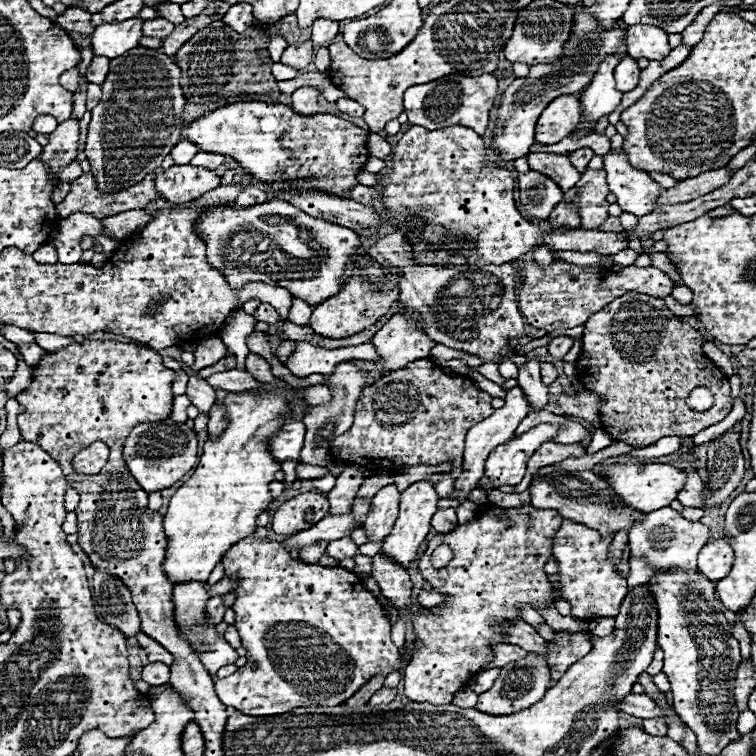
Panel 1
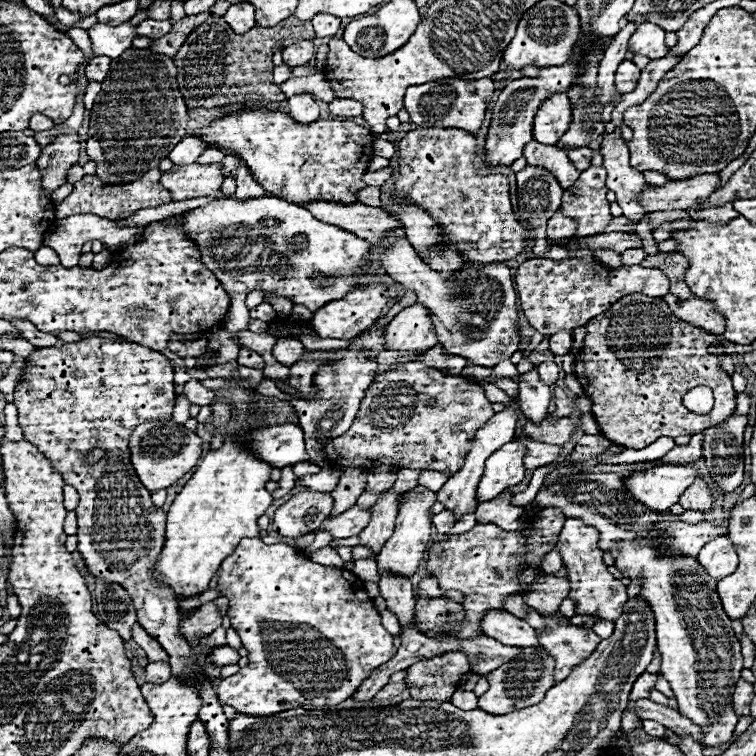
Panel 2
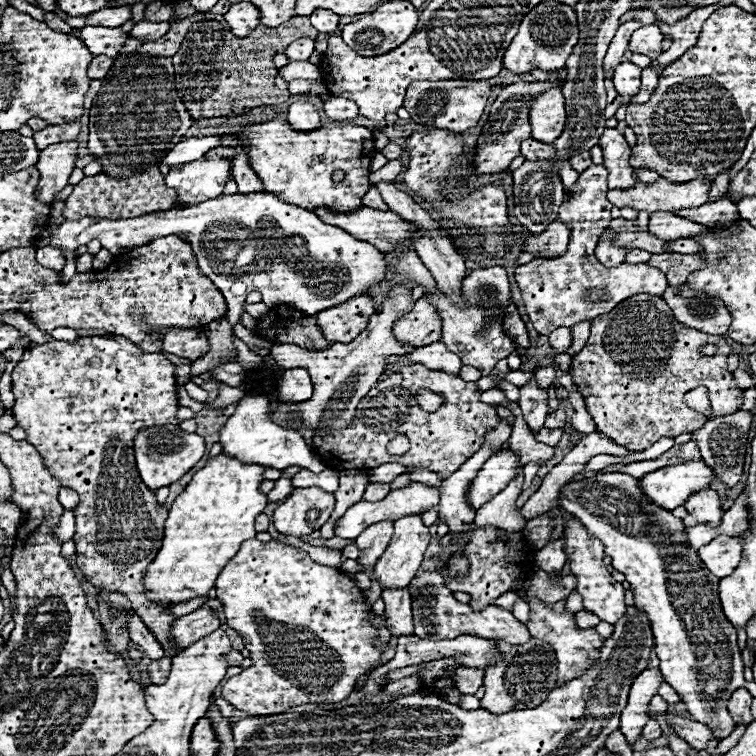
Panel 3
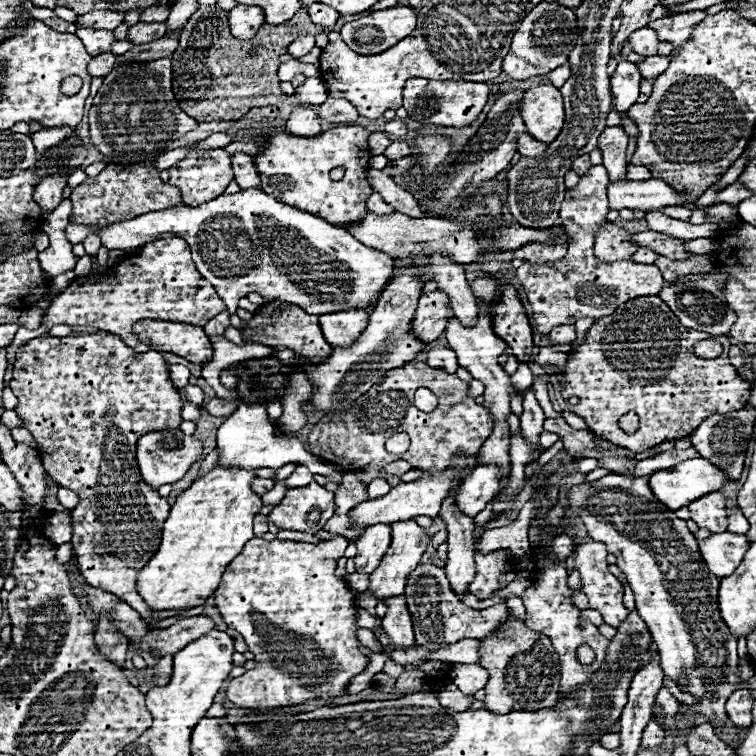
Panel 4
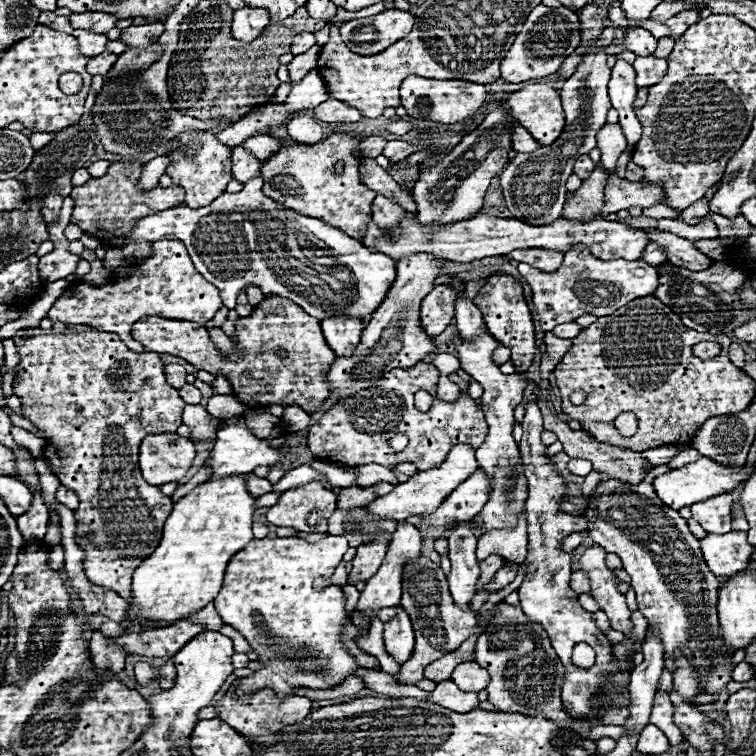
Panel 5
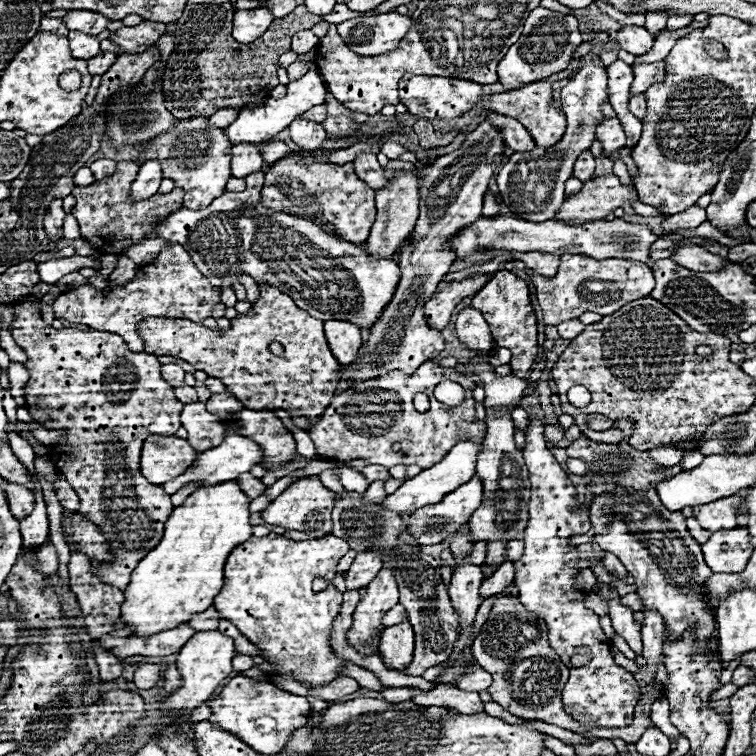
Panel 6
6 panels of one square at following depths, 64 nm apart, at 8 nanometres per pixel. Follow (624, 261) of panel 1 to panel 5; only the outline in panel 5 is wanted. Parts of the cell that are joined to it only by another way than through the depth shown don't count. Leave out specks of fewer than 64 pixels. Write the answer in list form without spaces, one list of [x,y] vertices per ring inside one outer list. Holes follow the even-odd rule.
[[[648,244],[646,250],[644,250],[644,256],[642,256],[640,260],[648,262],[648,264],[652,264],[652,266],[658,266],[660,262],[666,260],[666,252],[664,252],[664,248],[660,248],[658,244]]]

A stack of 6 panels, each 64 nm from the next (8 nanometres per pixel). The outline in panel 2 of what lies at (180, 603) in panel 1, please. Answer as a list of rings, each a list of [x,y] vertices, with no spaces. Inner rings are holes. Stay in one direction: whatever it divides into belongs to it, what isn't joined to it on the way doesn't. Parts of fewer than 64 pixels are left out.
[[[220,646],[220,648],[214,648],[214,650],[212,650],[210,658],[212,658],[214,664],[226,666],[226,664],[238,664],[240,654],[238,654],[238,650],[234,650],[234,648],[230,648],[230,646]]]

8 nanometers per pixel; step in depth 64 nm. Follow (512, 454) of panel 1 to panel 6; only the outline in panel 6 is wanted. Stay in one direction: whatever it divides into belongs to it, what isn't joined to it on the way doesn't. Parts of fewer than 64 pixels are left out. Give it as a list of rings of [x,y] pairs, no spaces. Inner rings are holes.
[[[474,476],[470,482],[458,486],[454,492],[450,492],[448,496],[444,496],[440,502],[436,504],[428,504],[416,512],[410,514],[410,518],[406,520],[408,532],[412,532],[414,540],[420,546],[434,546],[444,542],[448,536],[456,534],[456,528],[460,528],[462,524],[468,522],[468,518],[472,516],[472,512],[482,504],[482,484],[480,480]]]

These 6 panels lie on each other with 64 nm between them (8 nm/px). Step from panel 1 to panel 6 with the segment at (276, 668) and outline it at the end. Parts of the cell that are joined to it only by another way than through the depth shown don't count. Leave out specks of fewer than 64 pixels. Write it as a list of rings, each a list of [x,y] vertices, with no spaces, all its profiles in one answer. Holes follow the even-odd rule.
[[[252,536],[244,544],[236,546],[234,552],[228,556],[224,566],[224,586],[222,592],[214,598],[214,608],[220,612],[222,618],[230,620],[252,644],[256,644],[264,652],[264,660],[270,664],[280,666],[278,672],[272,674],[284,674],[292,676],[294,680],[310,682],[312,686],[328,684],[338,676],[338,668],[344,660],[338,660],[330,648],[330,628],[332,620],[340,612],[342,594],[330,584],[322,592],[312,590],[312,580],[316,576],[332,578],[336,574],[338,560],[350,550],[346,540],[340,540],[338,536],[324,536],[318,540],[302,540],[292,542],[286,538],[256,538]]]

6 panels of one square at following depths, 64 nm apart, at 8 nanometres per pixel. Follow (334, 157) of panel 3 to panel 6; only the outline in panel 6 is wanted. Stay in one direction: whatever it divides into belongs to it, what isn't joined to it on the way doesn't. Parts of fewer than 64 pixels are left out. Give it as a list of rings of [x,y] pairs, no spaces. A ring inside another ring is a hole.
[[[292,152],[290,156],[272,164],[266,172],[262,200],[274,212],[292,212],[294,216],[316,220],[316,224],[320,224],[326,232],[336,232],[336,236],[340,236],[342,240],[352,240],[352,244],[362,246],[376,216],[374,190],[354,174],[352,162],[334,166],[326,164],[324,156],[326,154],[316,158],[300,158]]]

